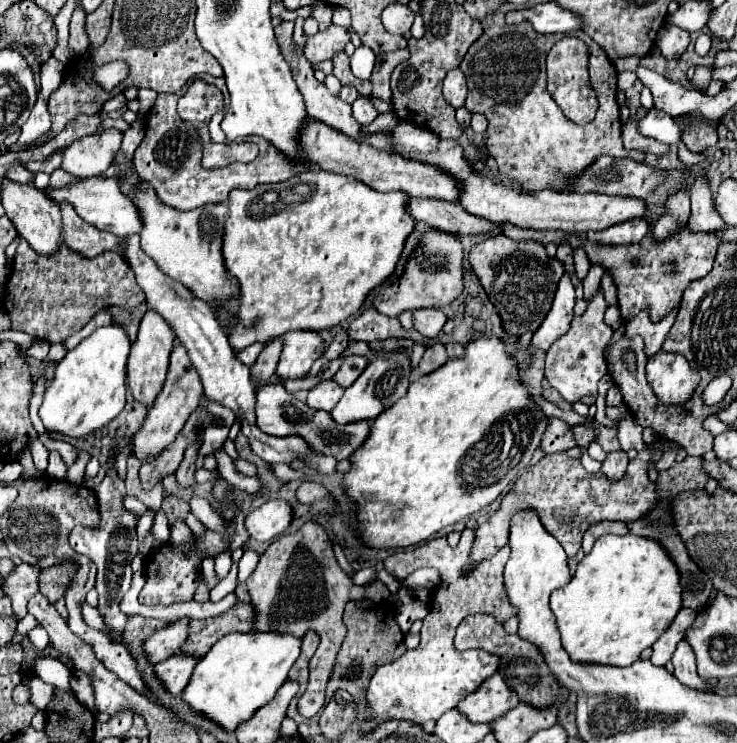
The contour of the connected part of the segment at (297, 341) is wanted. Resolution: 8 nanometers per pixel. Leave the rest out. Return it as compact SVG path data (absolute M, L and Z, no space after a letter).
M291 331L281 337L283 351L277 365L277 375L283 379L303 377L315 359L325 351L325 339L317 331Z

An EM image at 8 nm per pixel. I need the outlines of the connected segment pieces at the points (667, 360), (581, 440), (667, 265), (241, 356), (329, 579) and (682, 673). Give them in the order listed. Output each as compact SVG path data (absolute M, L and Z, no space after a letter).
M659 351L647 361L647 381L663 403L675 405L687 401L701 379L681 355Z
M581 425L573 427L573 433L575 433L575 439L577 439L577 445L579 445L579 447L587 447L587 445L595 439L593 431L591 431L591 429L585 429L585 427L581 427Z
M503 223L501 229L503 229L503 233L509 235L511 239L519 239L519 241L521 241L521 239L533 239L533 241L539 241L539 243L543 243L543 245L549 243L549 241L551 241L551 243L569 241L571 247L579 247L579 243L583 243L589 261L603 265L603 267L611 273L611 277L613 277L613 281L615 281L615 285L617 285L617 293L619 293L617 297L619 297L621 317L623 317L625 321L633 319L643 307L651 307L651 319L653 319L653 321L657 321L657 319L661 319L665 313L669 313L669 311L681 301L681 295L683 295L683 291L687 289L687 285L689 285L693 279L699 279L699 277L703 277L703 275L707 275L707 273L711 271L713 261L715 261L717 247L719 247L719 243L721 243L721 241L719 241L715 235L711 235L711 233L693 233L693 231L689 231L687 227L681 229L679 235L675 235L675 237L663 241L663 243L655 243L653 237L651 237L651 231L649 231L649 235L647 235L641 243L635 243L635 245L619 245L619 247L603 247L603 245L591 243L591 241L587 241L587 239L581 239L581 241L579 241L579 235L575 235L575 233L563 233L563 231L519 229L519 227L513 227L513 225L509 225L509 223Z
M256 342L247 348L243 349L235 356L239 359L244 365L251 367L254 364L254 361L257 359L257 356L261 353L263 348L266 346L264 343Z
M307 521L295 535L287 535L287 539L275 539L247 579L247 589L257 611L253 625L255 631L279 631L303 637L307 629L315 629L321 635L317 653L309 661L307 691L297 705L301 715L315 717L325 705L329 675L333 673L333 663L337 661L337 653L345 637L345 625L341 621L345 603L359 597L379 603L391 595L389 589L379 579L365 585L355 585L351 577L341 571L333 555L333 541L317 521Z
M681 641L671 657L671 663L675 667L675 677L687 685L687 687L693 687L693 689L705 689L705 691L711 691L711 685L701 681L697 677L697 671L695 671L695 655L693 655L693 649L689 647L689 643Z

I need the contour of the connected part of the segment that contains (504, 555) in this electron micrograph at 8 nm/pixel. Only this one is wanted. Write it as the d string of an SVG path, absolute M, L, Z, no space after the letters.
M463 529L457 547L449 547L447 537L435 537L423 545L417 545L413 551L399 551L385 559L385 569L397 578L405 579L410 569L432 567L441 573L441 583L433 593L431 611L423 619L419 645L415 649L407 649L397 661L381 665L371 677L367 687L367 703L371 705L371 715L375 721L407 719L419 725L429 719L437 721L445 711L455 709L459 699L465 699L465 695L473 693L489 675L497 673L501 659L495 655L477 649L457 651L453 647L455 629L468 615L489 613L499 623L515 615L515 609L511 607L503 587L503 567L509 559L509 545L501 547L493 557L473 565L473 543L475 531Z

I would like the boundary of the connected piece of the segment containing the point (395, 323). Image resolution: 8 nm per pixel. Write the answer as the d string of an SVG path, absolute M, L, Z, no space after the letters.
M365 309L357 319L353 319L349 323L349 339L353 341L377 341L377 339L387 339L387 337L411 337L413 341L421 341L427 345L433 345L435 341L429 341L425 337L421 337L421 333L417 331L405 331L399 323L399 319L391 319L383 313L379 313L377 309Z

